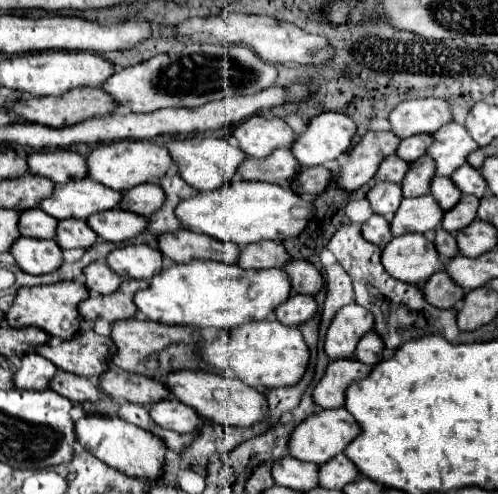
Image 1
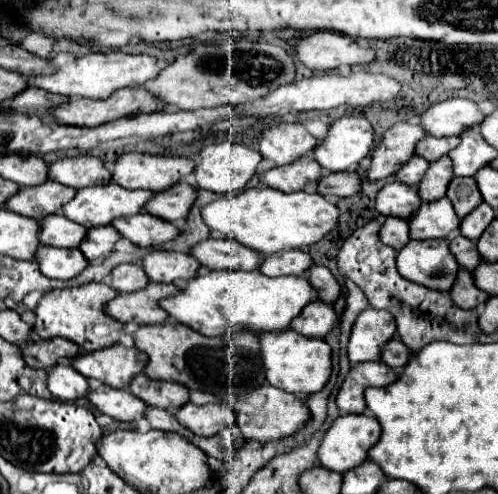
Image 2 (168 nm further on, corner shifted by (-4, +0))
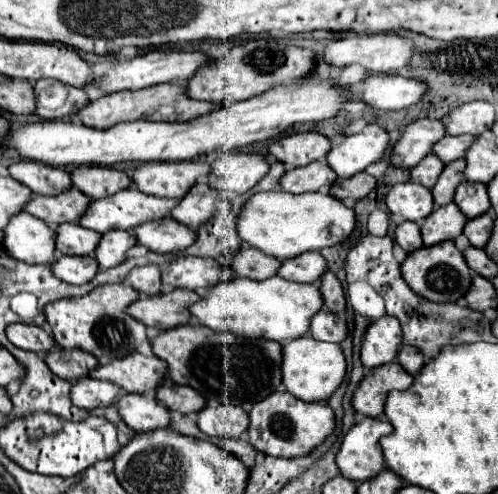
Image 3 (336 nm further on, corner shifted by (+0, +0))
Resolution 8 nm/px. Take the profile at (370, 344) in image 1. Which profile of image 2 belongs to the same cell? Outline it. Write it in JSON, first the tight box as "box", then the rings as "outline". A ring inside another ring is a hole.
{"box":[380,339,410,369],"outline":[[[390,339],[384,347],[382,347],[382,351],[380,351],[380,359],[382,359],[382,363],[386,363],[388,367],[392,367],[392,369],[402,369],[404,365],[406,365],[406,361],[408,361],[408,355],[410,355],[410,351],[408,351],[408,347],[400,341],[400,339]]]}

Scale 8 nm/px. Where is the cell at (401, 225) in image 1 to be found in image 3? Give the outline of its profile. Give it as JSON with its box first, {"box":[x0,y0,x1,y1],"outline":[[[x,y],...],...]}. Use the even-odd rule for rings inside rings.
{"box":[422,203,468,245],"outline":[[[450,203],[446,207],[436,207],[422,225],[424,245],[436,245],[448,239],[456,239],[462,233],[466,223],[468,217],[462,215],[456,203]]]}

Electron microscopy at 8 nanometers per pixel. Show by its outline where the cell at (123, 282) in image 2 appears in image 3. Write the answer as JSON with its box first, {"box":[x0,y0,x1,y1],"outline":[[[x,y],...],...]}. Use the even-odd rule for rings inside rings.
{"box":[128,265,162,295],"outline":[[[158,265],[136,267],[128,275],[128,283],[144,295],[158,295],[162,293],[162,267]]]}

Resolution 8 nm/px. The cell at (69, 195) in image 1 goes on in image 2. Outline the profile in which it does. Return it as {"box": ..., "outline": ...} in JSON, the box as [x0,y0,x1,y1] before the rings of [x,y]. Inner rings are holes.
{"box":[60,183,152,227],"outline":[[[116,183],[94,185],[78,189],[76,197],[68,201],[60,213],[70,221],[84,227],[110,225],[116,217],[130,217],[144,209],[144,203],[152,197],[152,191],[128,191]]]}

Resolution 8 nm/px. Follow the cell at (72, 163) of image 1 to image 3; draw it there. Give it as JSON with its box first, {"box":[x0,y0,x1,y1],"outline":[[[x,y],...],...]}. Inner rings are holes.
{"box":[72,167,132,199],"outline":[[[76,167],[72,171],[72,183],[76,189],[86,193],[92,199],[102,199],[114,195],[116,191],[128,189],[132,179],[118,169],[112,167]]]}

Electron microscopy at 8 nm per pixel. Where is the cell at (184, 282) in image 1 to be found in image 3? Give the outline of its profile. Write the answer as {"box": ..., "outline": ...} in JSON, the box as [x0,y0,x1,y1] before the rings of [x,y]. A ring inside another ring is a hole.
{"box":[190,275,322,341],"outline":[[[278,275],[252,281],[252,279],[232,279],[208,289],[198,303],[190,307],[192,317],[214,331],[232,331],[234,335],[250,335],[256,339],[272,341],[292,341],[310,335],[310,319],[322,309],[322,293],[316,283],[302,285],[286,281]]]}

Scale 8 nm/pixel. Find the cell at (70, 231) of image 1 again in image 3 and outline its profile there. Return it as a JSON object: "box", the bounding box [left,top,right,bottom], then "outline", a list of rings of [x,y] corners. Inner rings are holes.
{"box":[96,231,136,269],"outline":[[[108,231],[108,235],[102,235],[102,241],[96,249],[96,259],[102,269],[118,267],[124,263],[126,253],[136,245],[136,237],[128,231]]]}

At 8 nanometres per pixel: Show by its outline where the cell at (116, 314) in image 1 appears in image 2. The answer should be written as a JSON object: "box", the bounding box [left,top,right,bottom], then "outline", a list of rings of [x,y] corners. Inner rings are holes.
{"box":[104,283,176,325],"outline":[[[148,283],[144,289],[116,295],[110,303],[106,303],[104,313],[120,323],[138,323],[138,325],[150,325],[150,323],[164,323],[166,313],[158,307],[158,301],[170,295],[176,295],[176,285],[166,283]]]}

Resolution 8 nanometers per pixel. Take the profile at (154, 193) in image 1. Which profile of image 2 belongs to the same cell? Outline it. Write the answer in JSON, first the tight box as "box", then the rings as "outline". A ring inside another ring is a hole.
{"box":[144,183,196,223],"outline":[[[176,183],[164,191],[154,193],[144,209],[154,217],[174,223],[188,215],[188,209],[194,203],[194,199],[196,199],[194,187],[190,187],[186,183]]]}

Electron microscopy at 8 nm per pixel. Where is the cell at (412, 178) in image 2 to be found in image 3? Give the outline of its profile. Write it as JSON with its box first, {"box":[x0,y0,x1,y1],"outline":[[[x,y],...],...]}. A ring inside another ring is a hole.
{"box":[410,155,444,187],"outline":[[[426,155],[412,171],[410,171],[410,175],[412,175],[412,181],[414,183],[420,183],[420,185],[424,185],[424,187],[434,187],[436,185],[436,179],[440,177],[440,171],[444,169],[444,163],[440,161],[440,157],[438,155]]]}

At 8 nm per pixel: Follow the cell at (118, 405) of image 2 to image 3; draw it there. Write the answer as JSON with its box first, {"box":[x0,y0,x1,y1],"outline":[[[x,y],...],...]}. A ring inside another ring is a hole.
{"box":[116,395,170,433],"outline":[[[122,395],[116,405],[126,425],[138,433],[166,429],[170,425],[170,409],[154,395]]]}

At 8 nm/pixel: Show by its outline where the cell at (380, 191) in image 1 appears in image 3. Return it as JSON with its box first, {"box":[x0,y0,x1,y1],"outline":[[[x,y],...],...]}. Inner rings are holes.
{"box":[386,181,434,225],"outline":[[[412,181],[398,183],[388,191],[386,205],[390,213],[402,215],[408,221],[414,221],[418,225],[424,223],[424,219],[434,211],[434,199],[432,191],[424,185],[416,185]]]}

